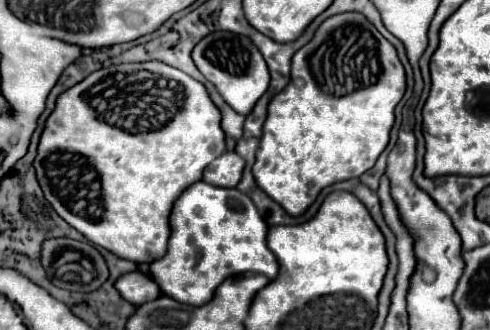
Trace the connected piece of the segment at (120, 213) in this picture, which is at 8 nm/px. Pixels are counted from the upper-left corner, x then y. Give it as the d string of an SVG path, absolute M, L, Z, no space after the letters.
M154 60L152 62L134 62L134 64L116 64L114 68L116 70L100 68L58 96L56 106L54 106L52 114L48 116L44 132L40 136L38 154L34 158L34 170L38 176L40 188L44 192L44 198L52 204L56 214L60 218L64 218L72 228L76 228L90 242L114 252L116 256L120 256L124 260L132 260L136 264L142 264L142 262L150 264L156 258L162 258L162 254L166 252L168 230L170 230L168 216L170 216L170 208L172 208L174 200L180 196L180 192L184 188L198 182L202 178L204 168L224 152L224 132L220 128L220 112L214 106L214 102L210 100L204 84L190 78L188 74L184 74L176 68L170 68L168 64L154 62Z

